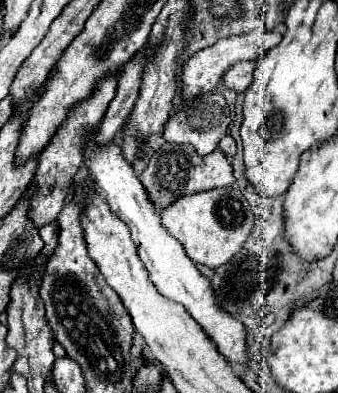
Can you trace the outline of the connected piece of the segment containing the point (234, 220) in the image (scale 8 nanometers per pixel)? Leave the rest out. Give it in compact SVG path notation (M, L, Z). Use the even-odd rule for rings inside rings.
M231 186L179 198L179 202L173 202L173 206L167 206L167 210L161 212L161 224L173 238L183 244L187 256L195 264L219 268L243 248L255 226L255 214L241 190Z

